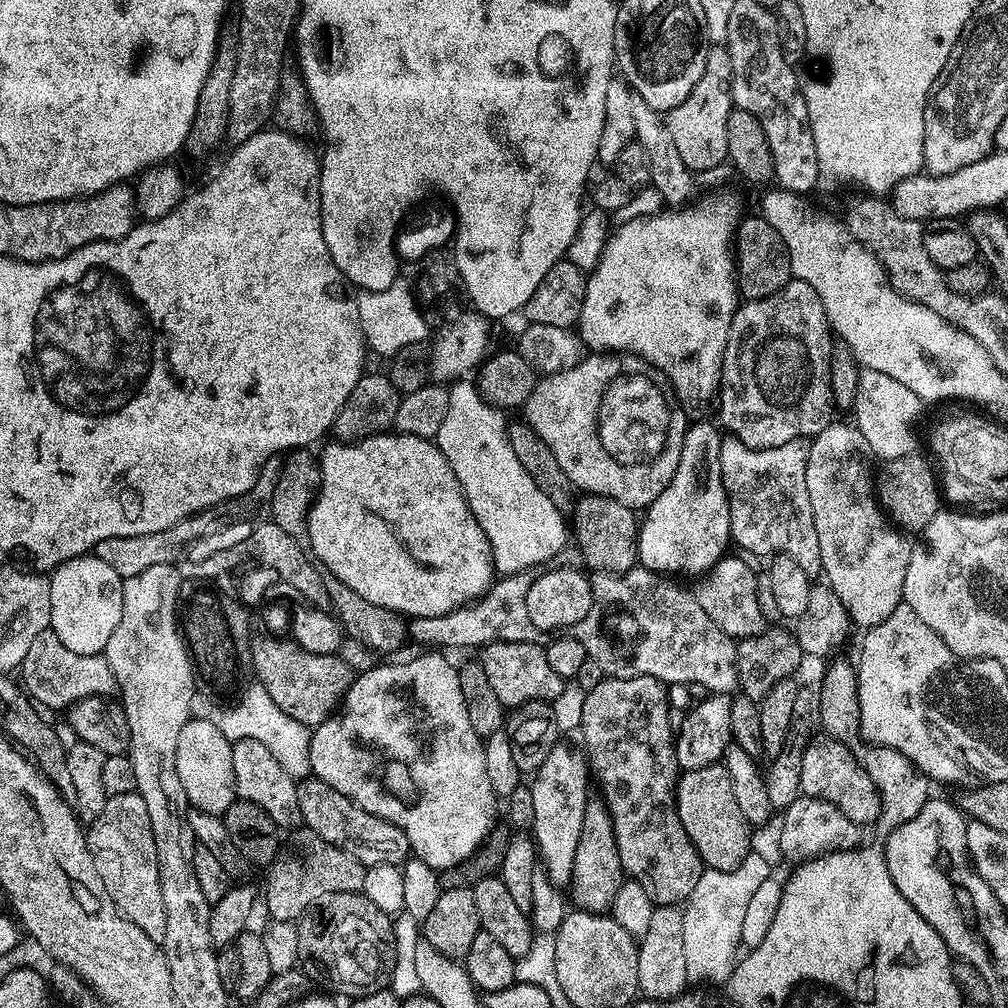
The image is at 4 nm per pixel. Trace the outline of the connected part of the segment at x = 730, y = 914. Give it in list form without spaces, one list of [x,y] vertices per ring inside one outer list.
[[[750,850],[732,871],[705,869],[698,884],[684,902],[683,945],[685,947],[686,972],[689,981],[706,978],[716,984],[727,983],[735,968],[741,949],[743,917],[747,903],[761,883],[771,876],[769,862],[757,850]]]

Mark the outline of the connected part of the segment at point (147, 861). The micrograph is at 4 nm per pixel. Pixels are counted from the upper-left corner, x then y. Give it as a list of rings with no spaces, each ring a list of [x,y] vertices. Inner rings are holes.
[[[135,791],[109,796],[98,818],[94,818],[87,825],[86,835],[88,849],[94,858],[94,867],[98,869],[102,883],[106,886],[106,894],[110,894],[114,906],[127,920],[134,922],[134,926],[138,926],[138,930],[142,930],[146,938],[150,938],[155,944],[163,945],[166,938],[166,902],[162,900],[158,850],[154,846],[154,830],[150,830],[150,814],[146,814],[146,802],[142,802],[142,798]]]

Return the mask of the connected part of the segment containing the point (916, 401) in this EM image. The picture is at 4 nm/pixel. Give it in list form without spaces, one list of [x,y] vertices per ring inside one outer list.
[[[861,368],[854,405],[854,426],[860,431],[862,438],[866,438],[868,451],[877,461],[911,456],[917,451],[916,432],[912,429],[912,423],[919,418],[920,408],[922,402],[918,394],[914,394],[914,390],[907,389],[902,386],[902,382],[897,382],[878,370]]]

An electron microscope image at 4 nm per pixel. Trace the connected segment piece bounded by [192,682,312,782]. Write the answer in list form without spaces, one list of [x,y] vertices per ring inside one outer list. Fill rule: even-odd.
[[[259,682],[249,683],[239,693],[238,699],[240,701],[237,704],[228,704],[225,708],[216,704],[212,708],[211,702],[206,697],[197,695],[192,701],[192,716],[198,720],[212,720],[214,726],[218,726],[218,730],[222,730],[222,734],[226,734],[226,738],[233,742],[246,738],[254,738],[254,742],[262,742],[262,746],[266,746],[266,750],[270,750],[270,754],[278,758],[286,774],[290,774],[297,782],[305,779],[312,770],[310,766],[312,734],[309,728],[302,722],[297,722],[295,718],[290,718],[290,714],[284,713],[274,703],[274,698],[266,694],[266,690]]]

